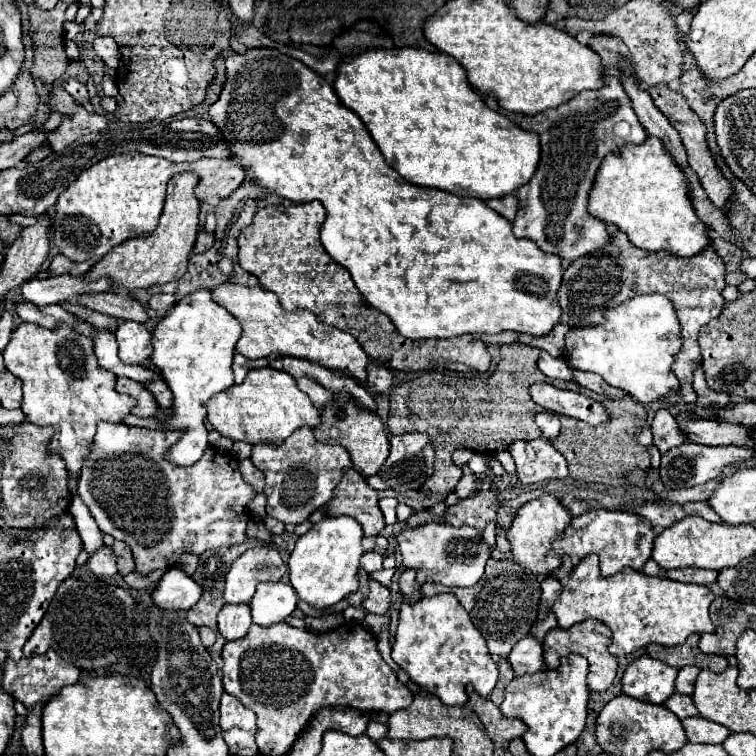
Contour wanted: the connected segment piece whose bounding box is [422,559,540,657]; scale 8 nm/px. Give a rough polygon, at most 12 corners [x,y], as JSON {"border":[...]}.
{"border":[[512,559],[486,563],[468,589],[424,583],[454,593],[488,641],[508,657],[530,633],[540,579]]}

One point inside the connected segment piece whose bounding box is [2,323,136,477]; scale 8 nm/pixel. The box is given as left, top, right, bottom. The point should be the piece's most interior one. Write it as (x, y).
(64, 387)

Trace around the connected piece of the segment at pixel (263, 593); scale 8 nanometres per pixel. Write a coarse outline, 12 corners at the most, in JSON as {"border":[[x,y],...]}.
{"border":[[260,583],[250,601],[262,627],[296,609],[296,591],[284,583]]}

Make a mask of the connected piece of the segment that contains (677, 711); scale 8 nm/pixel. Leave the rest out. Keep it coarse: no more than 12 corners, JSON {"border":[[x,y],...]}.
{"border":[[674,693],[666,705],[678,719],[698,715],[692,697]]}

